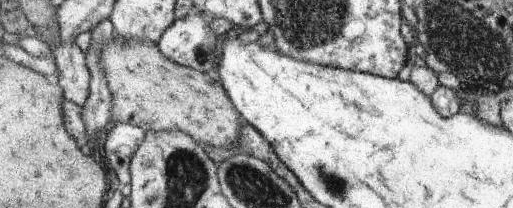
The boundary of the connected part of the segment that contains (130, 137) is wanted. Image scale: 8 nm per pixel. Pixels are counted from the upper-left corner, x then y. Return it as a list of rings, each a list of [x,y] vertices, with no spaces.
[[[117,123],[107,136],[106,157],[122,184],[132,184],[132,159],[144,144],[144,136],[146,130],[132,123]]]

